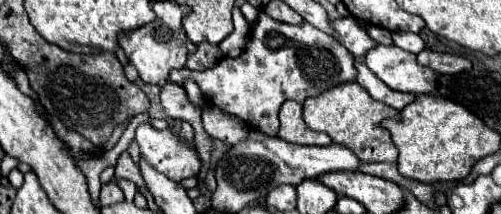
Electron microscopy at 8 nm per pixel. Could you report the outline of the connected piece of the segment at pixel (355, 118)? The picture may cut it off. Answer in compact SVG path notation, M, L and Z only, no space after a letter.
M357 82L339 84L317 98L307 98L303 104L303 120L311 130L325 132L331 136L335 144L343 144L345 148L351 148L355 156L363 162L395 162L397 160L397 148L389 136L389 130L381 126L381 120L385 118L401 118L399 112L383 102L371 100L367 90L359 88Z

